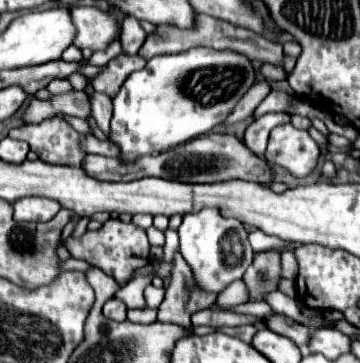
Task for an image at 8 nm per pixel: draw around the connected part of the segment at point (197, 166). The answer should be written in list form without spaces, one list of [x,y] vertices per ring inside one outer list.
[[[202,135],[196,137],[184,145],[178,145],[176,149],[168,149],[158,155],[140,157],[138,161],[124,165],[118,159],[108,159],[100,155],[86,155],[82,163],[84,173],[98,181],[134,181],[142,177],[162,177],[162,179],[174,179],[182,183],[216,183],[216,181],[228,181],[228,179],[244,179],[254,183],[266,183],[272,179],[270,165],[256,157],[252,151],[248,151],[234,135]]]

